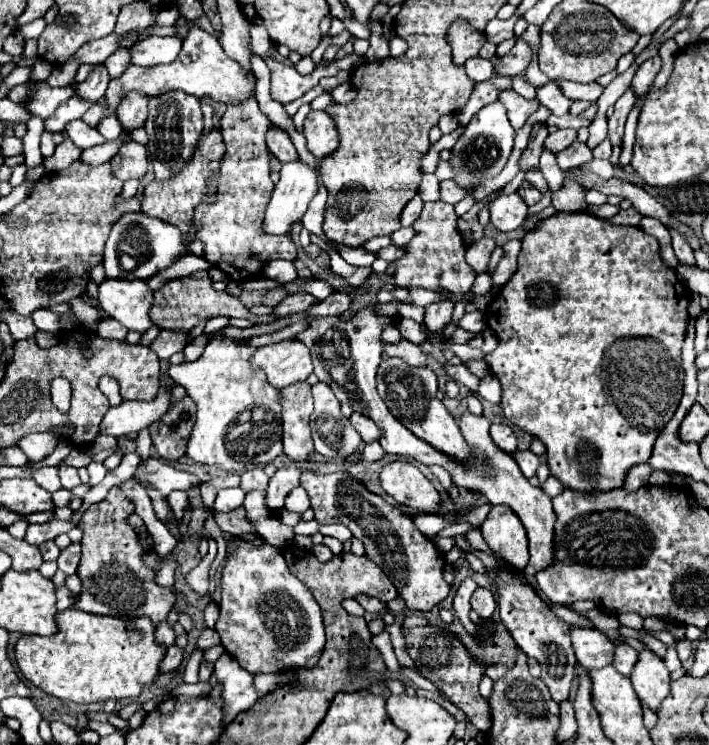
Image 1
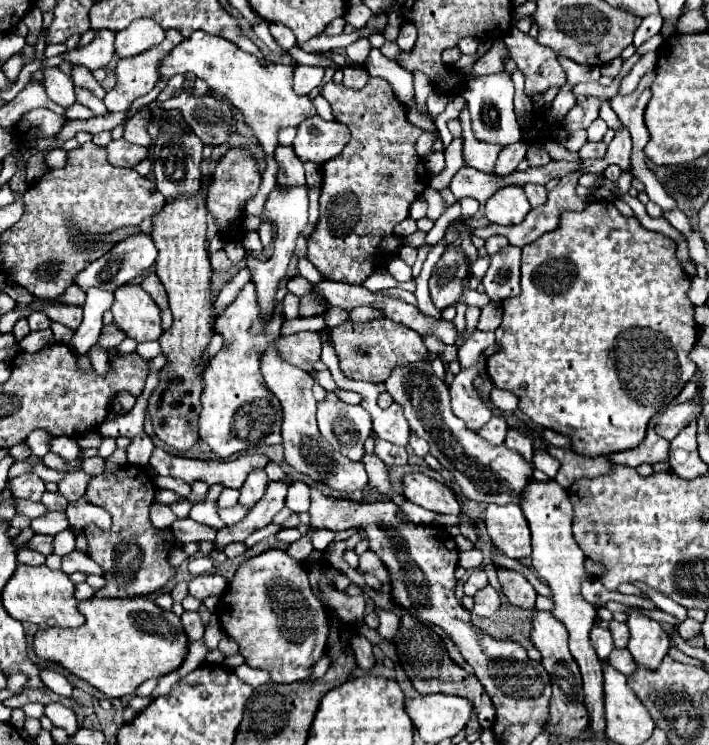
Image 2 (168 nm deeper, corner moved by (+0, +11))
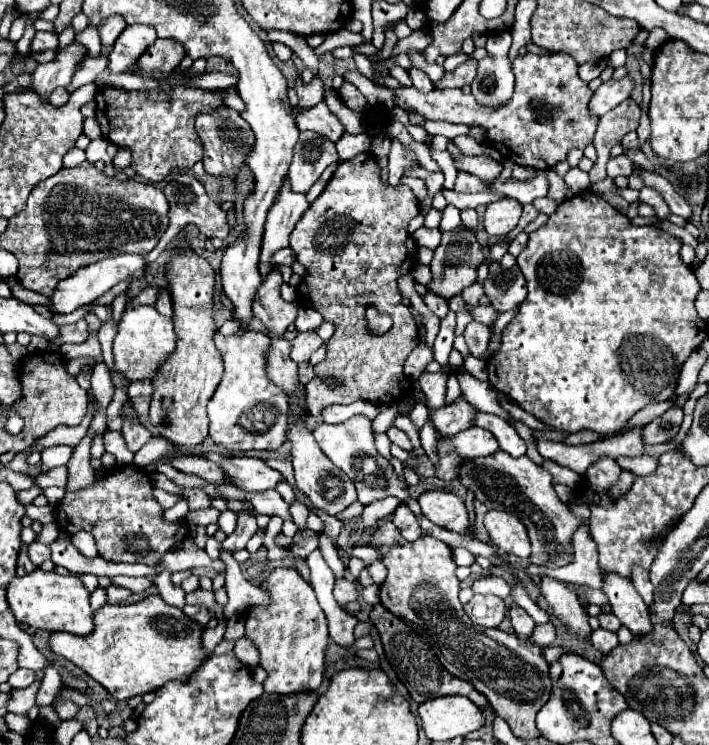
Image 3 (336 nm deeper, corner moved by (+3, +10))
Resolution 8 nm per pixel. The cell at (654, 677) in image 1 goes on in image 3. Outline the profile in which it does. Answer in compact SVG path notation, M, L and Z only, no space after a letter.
M607 571L607 575L603 577L603 593L607 595L613 615L625 627L629 627L633 635L647 635L653 629L649 609L643 603L641 595L635 591L629 577Z

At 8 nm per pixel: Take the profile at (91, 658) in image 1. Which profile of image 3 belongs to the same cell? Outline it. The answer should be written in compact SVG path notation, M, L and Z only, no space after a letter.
M149 595L143 601L133 605L105 605L95 613L95 631L87 637L53 633L51 635L51 651L63 655L73 661L85 673L89 673L95 681L99 681L115 699L129 699L135 695L145 695L149 691L161 689L169 681L185 681L185 677L197 669L203 661L207 661L209 653L203 649L203 625L189 619L183 609L167 605L159 595Z

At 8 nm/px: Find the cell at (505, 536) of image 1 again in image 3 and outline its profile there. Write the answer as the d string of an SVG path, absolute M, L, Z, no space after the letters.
M487 511L485 529L493 545L507 555L517 555L521 559L529 557L529 537L525 525L511 513L503 511Z

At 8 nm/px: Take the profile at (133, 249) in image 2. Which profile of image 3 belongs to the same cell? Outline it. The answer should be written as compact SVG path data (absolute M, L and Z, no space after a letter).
M115 255L115 257L109 257L109 259L103 259L103 261L97 261L93 265L87 265L83 269L79 269L77 273L73 273L71 277L59 281L57 289L53 291L53 295L49 297L49 311L53 315L67 315L67 313L73 313L75 309L79 307L85 307L85 305L91 305L95 299L99 299L101 295L105 295L111 287L115 287L117 283L121 281L139 281L143 279L145 275L145 259L143 255Z

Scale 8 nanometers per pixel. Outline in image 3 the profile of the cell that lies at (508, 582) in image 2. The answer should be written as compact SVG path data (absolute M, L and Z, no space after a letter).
M537 625L535 633L531 637L533 643L541 645L541 647L549 647L555 641L555 627L547 627L547 625Z

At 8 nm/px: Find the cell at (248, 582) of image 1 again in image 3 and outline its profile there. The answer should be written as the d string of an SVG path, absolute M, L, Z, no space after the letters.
M275 569L267 575L261 589L265 589L271 595L271 605L269 607L249 607L245 635L253 639L253 643L261 651L261 667L269 673L267 679L263 681L265 693L293 695L293 693L319 691L323 683L325 649L329 645L329 633L327 633L327 617L323 609L319 607L313 587L295 569Z

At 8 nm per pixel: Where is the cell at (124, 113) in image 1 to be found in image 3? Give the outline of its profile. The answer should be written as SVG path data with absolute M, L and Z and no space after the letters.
M155 39L155 43L139 57L135 63L143 75L151 75L155 71L169 73L179 67L181 59L185 57L185 49L179 41L173 39Z

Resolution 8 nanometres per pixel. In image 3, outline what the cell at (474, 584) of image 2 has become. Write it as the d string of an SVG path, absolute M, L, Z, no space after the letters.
M479 577L475 583L473 583L473 591L475 593L493 593L493 595L499 595L501 599L509 597L511 593L511 587L505 579L501 577Z

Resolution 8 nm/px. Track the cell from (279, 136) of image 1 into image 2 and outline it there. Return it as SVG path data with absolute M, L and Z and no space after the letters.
M278 144L274 150L274 158L278 162L278 184L292 186L292 184L304 184L304 168L302 160L292 152L292 146Z

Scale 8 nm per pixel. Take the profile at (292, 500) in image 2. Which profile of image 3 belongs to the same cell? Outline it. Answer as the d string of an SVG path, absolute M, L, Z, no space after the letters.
M295 501L291 505L291 517L293 517L293 523L299 527L299 531L307 531L307 517L309 517L309 509L303 507L303 503Z

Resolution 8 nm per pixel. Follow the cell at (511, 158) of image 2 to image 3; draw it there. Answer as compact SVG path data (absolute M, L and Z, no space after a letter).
M451 155L453 165L457 169L465 169L467 173L473 173L481 179L495 179L501 173L501 163L489 159L489 157L467 157L467 155Z

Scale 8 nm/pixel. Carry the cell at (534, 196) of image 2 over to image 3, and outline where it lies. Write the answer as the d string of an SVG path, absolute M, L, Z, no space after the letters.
M549 197L535 199L535 201L533 201L533 205L535 205L535 209L537 209L539 213L545 213L545 215L551 215L551 213L553 213L553 211L557 211L557 207L559 207L559 203L557 203L555 199L549 199Z

